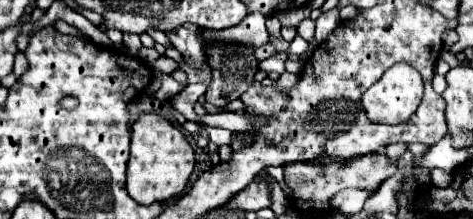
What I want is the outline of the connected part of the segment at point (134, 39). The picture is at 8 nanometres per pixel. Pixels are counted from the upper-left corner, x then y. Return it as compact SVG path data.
M124 33L123 41L128 48L127 54L138 59L138 49L142 47L140 36Z

